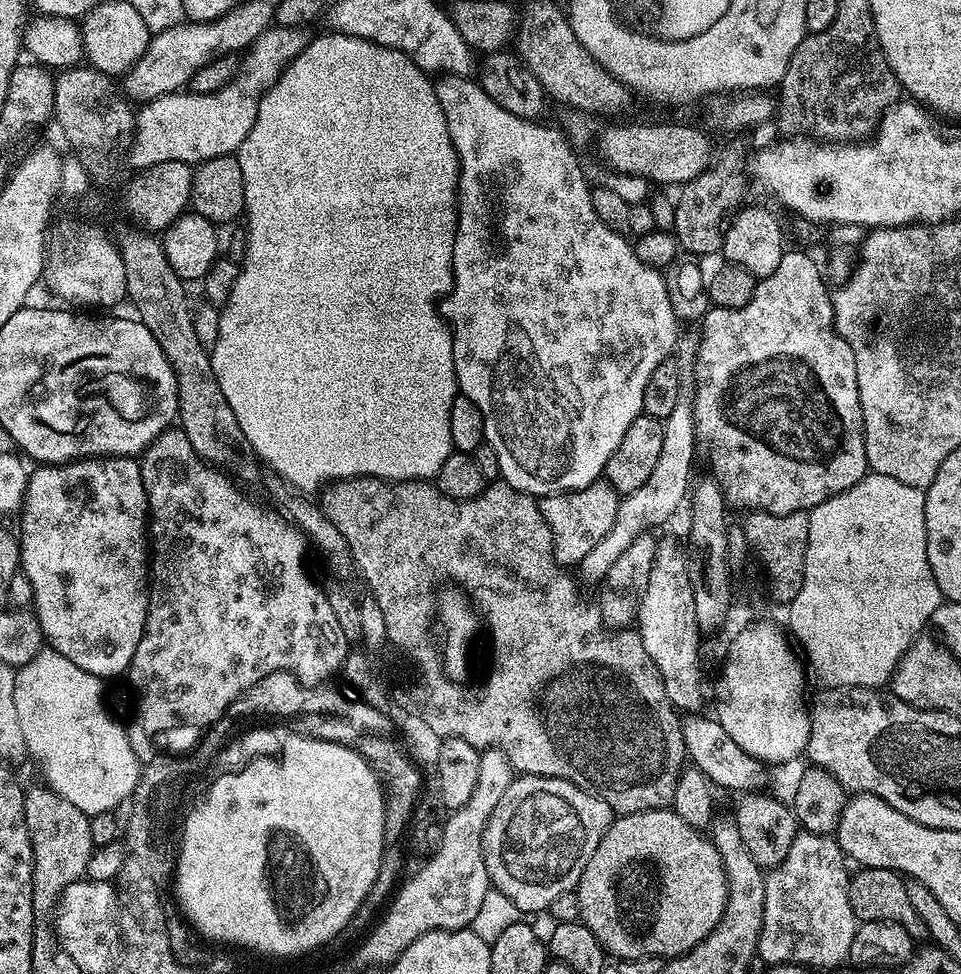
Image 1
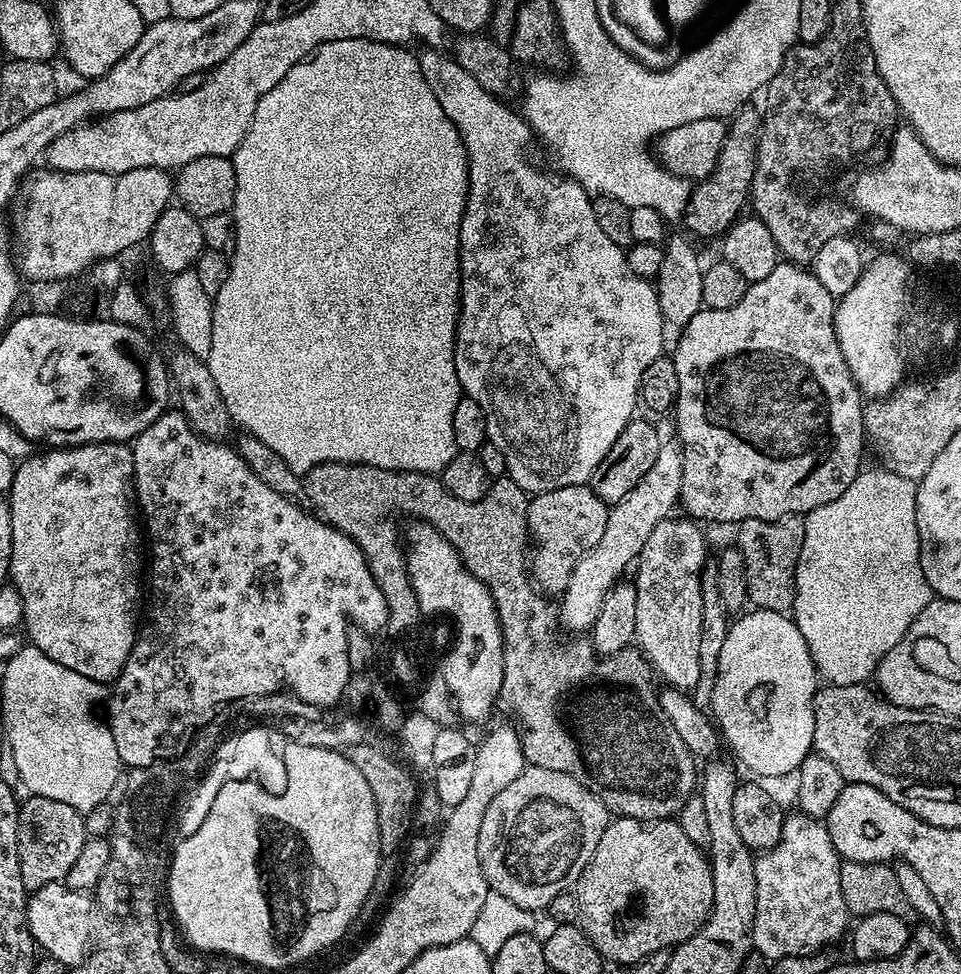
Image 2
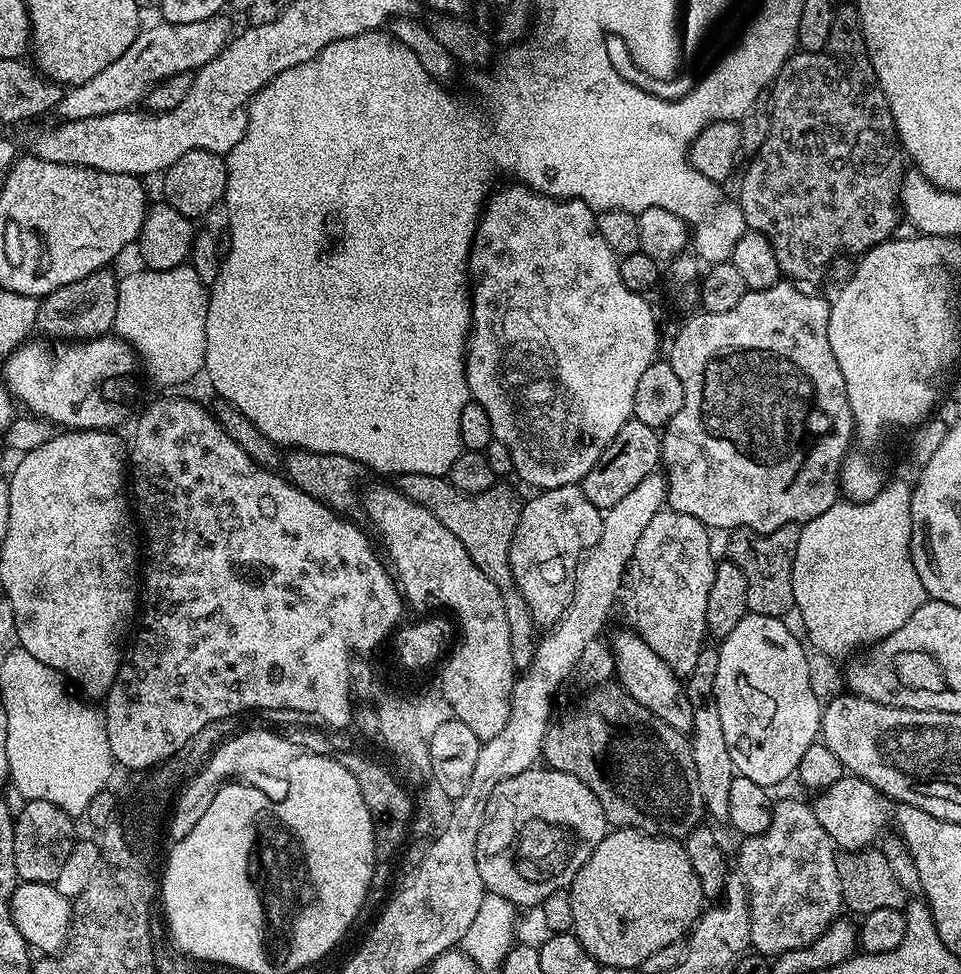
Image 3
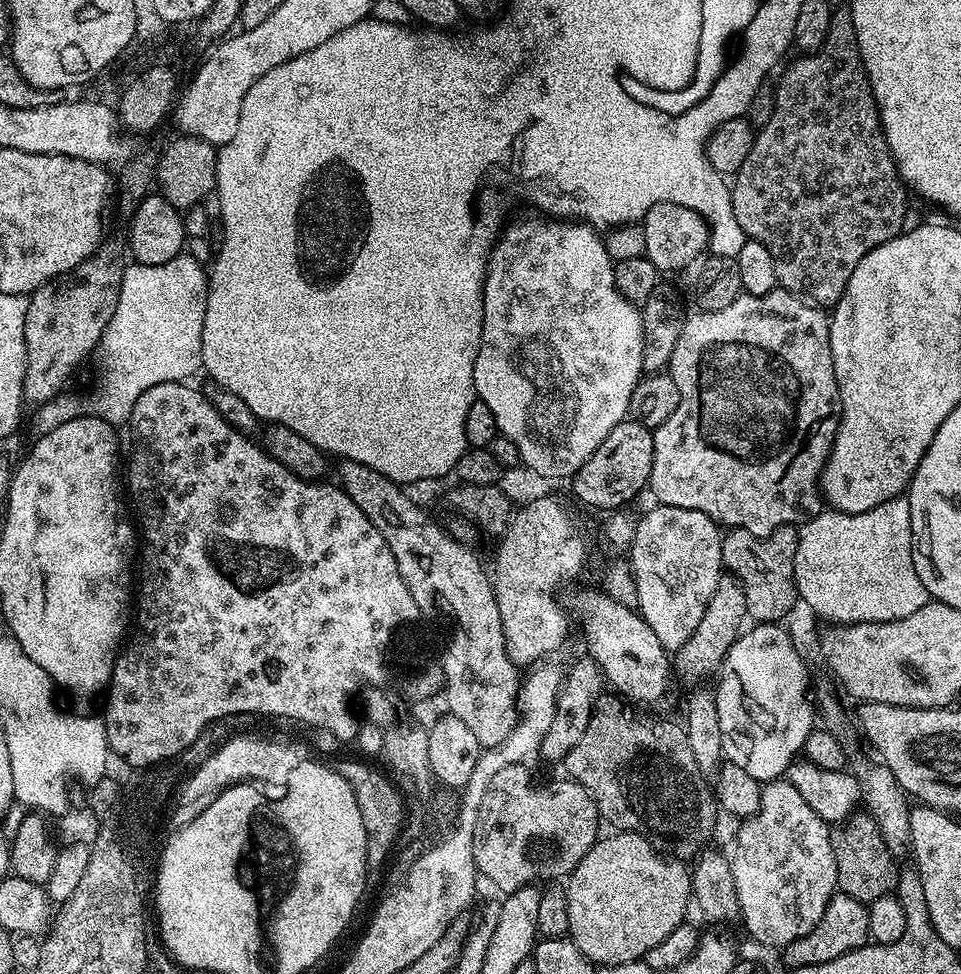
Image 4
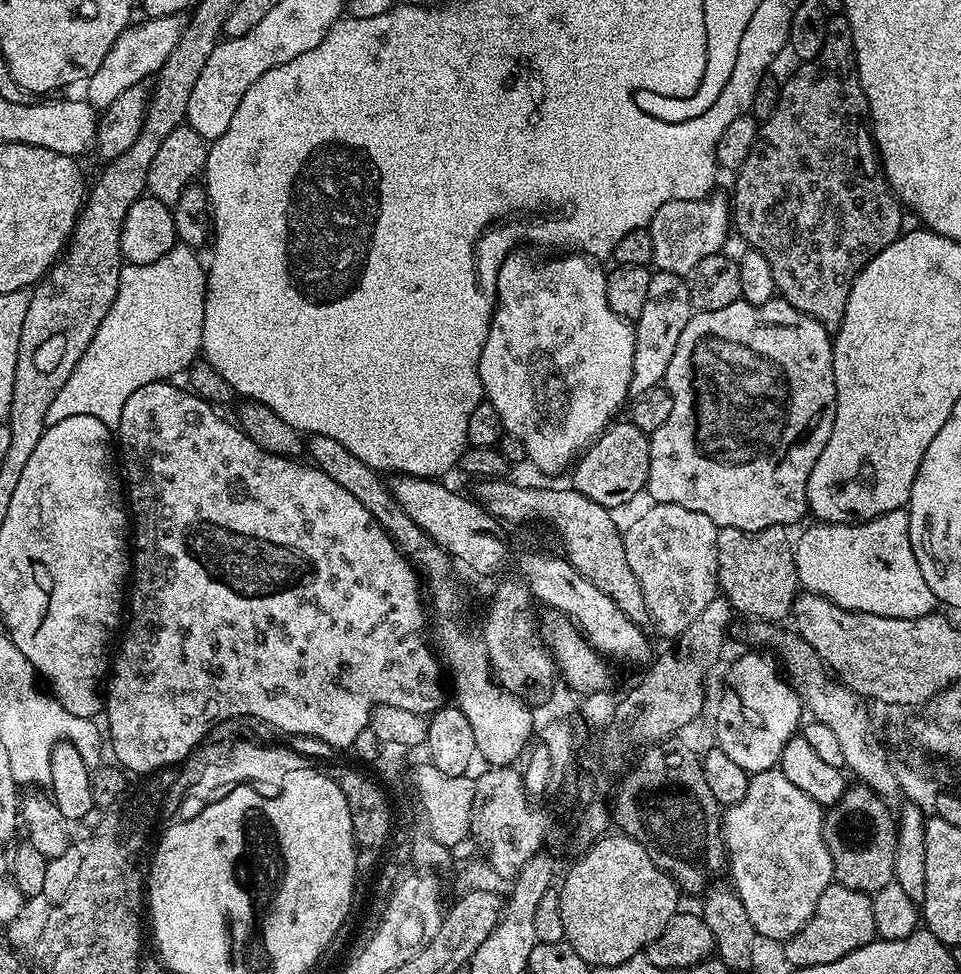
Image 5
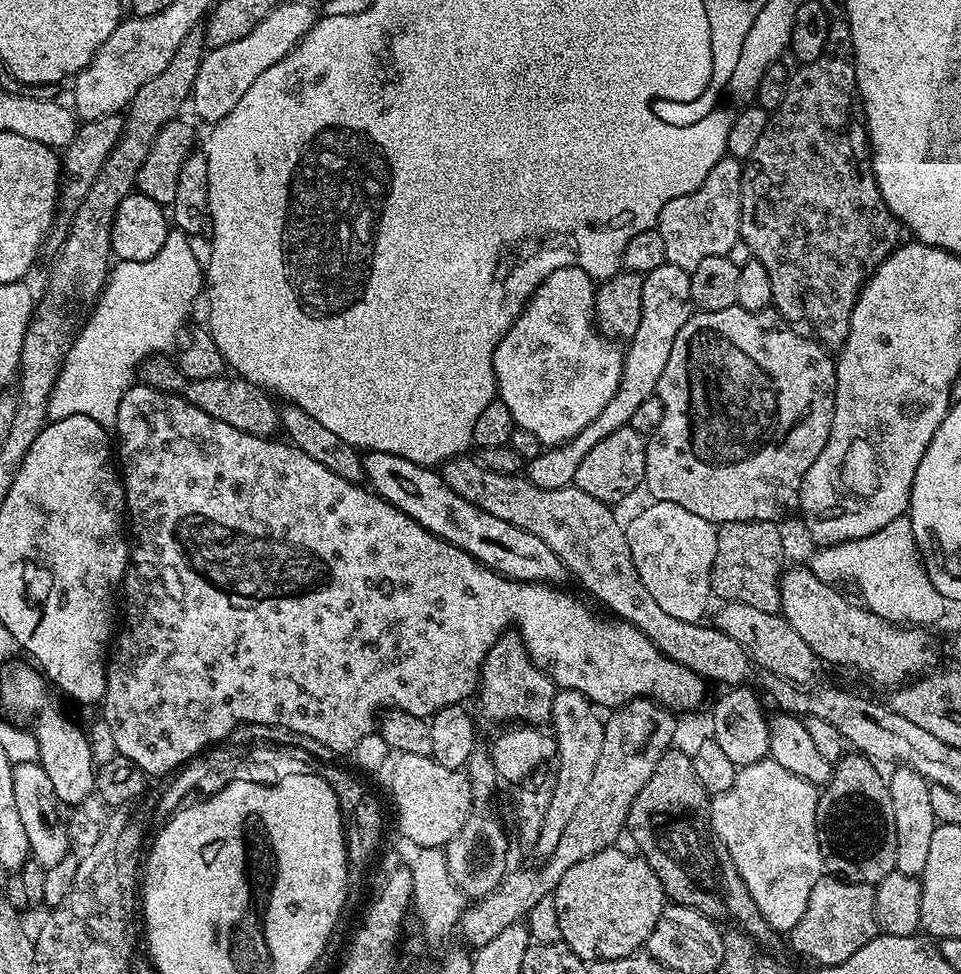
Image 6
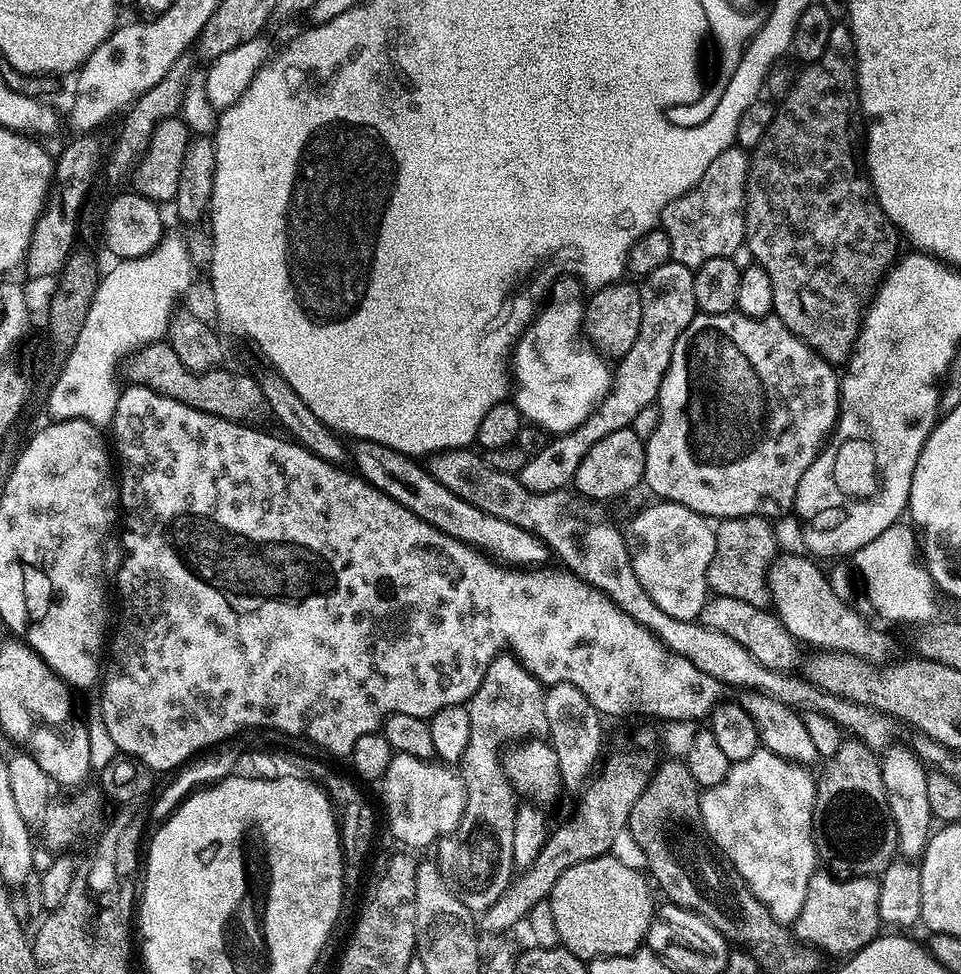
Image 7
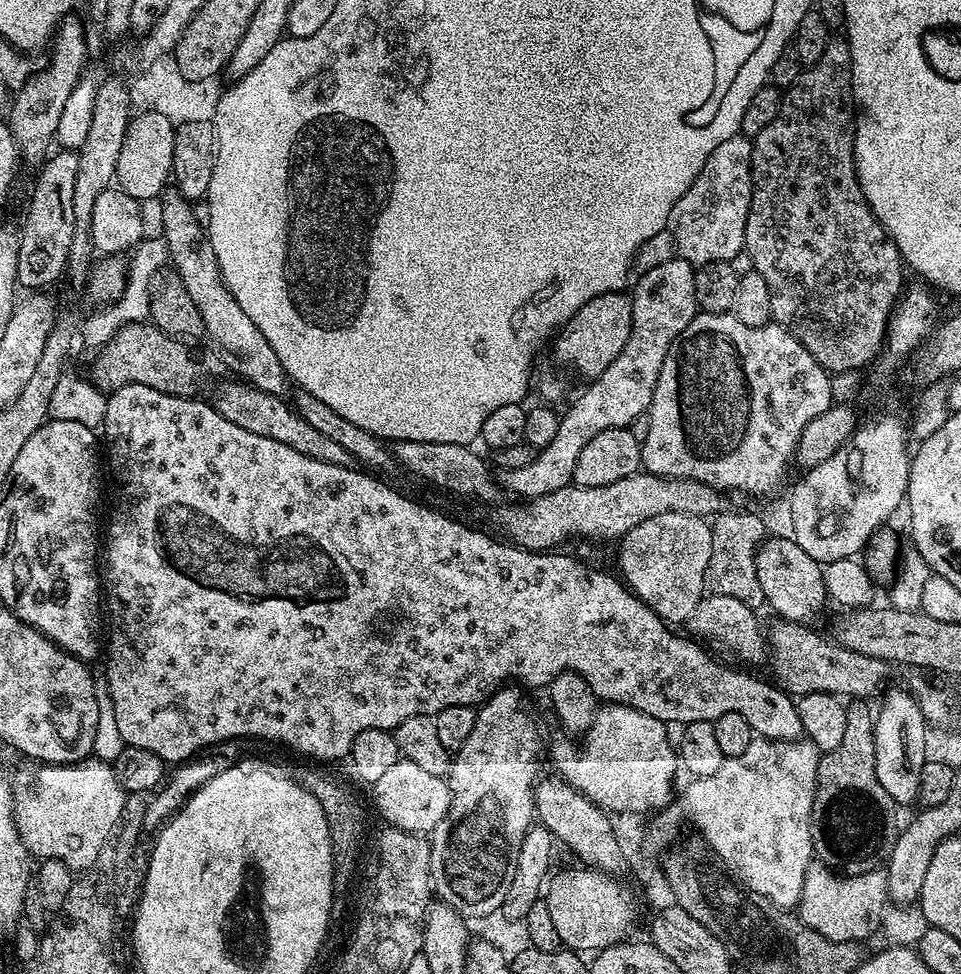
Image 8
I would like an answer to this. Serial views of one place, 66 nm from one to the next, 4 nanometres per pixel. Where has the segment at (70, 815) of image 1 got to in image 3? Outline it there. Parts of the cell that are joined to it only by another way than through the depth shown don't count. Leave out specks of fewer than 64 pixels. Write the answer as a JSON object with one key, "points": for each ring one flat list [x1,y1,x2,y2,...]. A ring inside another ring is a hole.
{"points":[[30,800,23,805,21,812,15,813,14,826,14,866,17,877,24,882,52,884,62,871,66,858,70,858,70,850,74,843,72,836,73,817,64,812,54,802]]}

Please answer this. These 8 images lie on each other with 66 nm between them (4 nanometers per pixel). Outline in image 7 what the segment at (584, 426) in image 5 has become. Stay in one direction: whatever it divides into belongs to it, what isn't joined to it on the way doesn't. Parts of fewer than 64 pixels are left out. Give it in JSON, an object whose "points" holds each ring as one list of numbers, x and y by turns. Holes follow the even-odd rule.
{"points":[[557,283,551,289,550,299,516,341,514,349,514,384,515,387,516,384,520,387,514,392,515,406,525,421,539,425,550,434,572,432,592,412,612,386,613,369,606,363,605,357,586,346,583,339,576,340,576,335,578,337,581,335,584,322,585,301,582,296,580,300,579,291,581,292,581,289,575,283]]}

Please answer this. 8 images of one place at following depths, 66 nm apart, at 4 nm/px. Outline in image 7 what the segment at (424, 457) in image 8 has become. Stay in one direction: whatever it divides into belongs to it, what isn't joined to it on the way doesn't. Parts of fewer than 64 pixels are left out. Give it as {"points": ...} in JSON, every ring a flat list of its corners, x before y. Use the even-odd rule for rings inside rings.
{"points":[[466,447,447,448,441,452,433,452,426,460,430,478,434,478,434,482,442,482,442,486,446,486,446,490,450,490,453,494,458,494,458,498,462,498,462,502,470,502,470,506,478,506,478,510,482,510,486,514,494,514,494,518,502,518,514,526,522,526,522,530,533,532,536,537,548,545,554,553,555,559,557,556,561,560,557,561,567,571,575,574,580,580,585,580,592,587,599,588,600,591,607,593,623,612,630,614,639,624,650,629,671,652,682,654,684,658,694,662,694,666,698,666,700,670,710,674,715,680,719,680,721,685,734,684,740,688,739,690,765,692,768,696,778,698,778,702,795,708,801,714,822,712,831,717,845,733,853,734,873,750,884,750,889,747,892,742,890,740,892,738,892,724,894,725,893,717,885,716,883,712,878,712,870,706,862,706,858,702,839,700,834,694,830,694,821,688,815,688,808,680,804,679,803,675,791,676,793,674,791,671,775,672,766,666,762,666,762,662,758,662,758,658,754,658,754,654,750,654,750,650,746,650,746,646,738,646,738,642,734,642,734,638,730,638,724,632,710,630,706,625,696,620,670,618,670,614,666,614,666,610,658,610,658,606,654,606,650,594,646,594,646,590,642,590,642,582,638,582,638,574,634,574,634,566,630,562,630,554,628,553,628,542,621,529,619,532,614,525,607,524,604,520,587,520,586,517,571,512,568,509,567,495,569,493,567,491,535,492,534,490,526,490,526,486,522,486,519,476,502,474,502,470,494,470,494,466,487,464,479,451,476,451,477,453,472,451,471,447]]}

